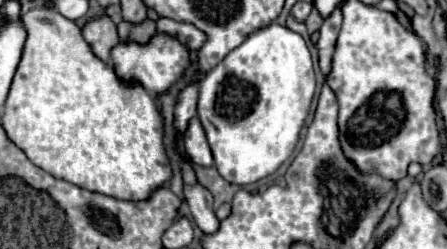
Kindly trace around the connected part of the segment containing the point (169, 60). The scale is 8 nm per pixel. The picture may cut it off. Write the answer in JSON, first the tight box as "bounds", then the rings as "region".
{"bounds":[112,32,190,96],"region":[[[156,32],[146,44],[138,42],[126,42],[118,44],[112,50],[112,64],[116,76],[126,84],[140,84],[144,90],[160,96],[166,94],[176,80],[184,78],[186,70],[190,68],[190,50],[184,46],[176,36],[170,36],[166,32]]]}

